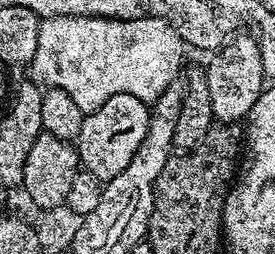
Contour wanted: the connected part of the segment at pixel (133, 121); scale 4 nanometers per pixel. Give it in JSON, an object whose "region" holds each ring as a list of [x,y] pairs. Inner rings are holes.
{"region":[[[115,94],[96,111],[88,113],[77,141],[79,160],[82,169],[88,170],[100,180],[115,178],[135,158],[137,148],[141,148],[141,140],[145,140],[145,132],[149,128],[151,112],[148,103],[137,96]]]}

